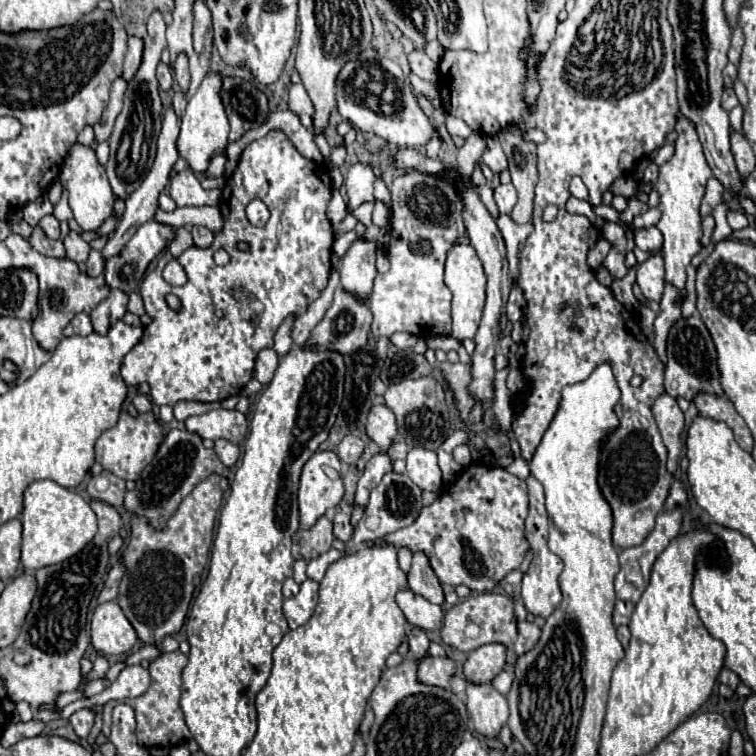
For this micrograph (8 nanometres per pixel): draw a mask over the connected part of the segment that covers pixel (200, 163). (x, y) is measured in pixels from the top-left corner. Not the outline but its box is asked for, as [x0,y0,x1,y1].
[177,71,229,171]

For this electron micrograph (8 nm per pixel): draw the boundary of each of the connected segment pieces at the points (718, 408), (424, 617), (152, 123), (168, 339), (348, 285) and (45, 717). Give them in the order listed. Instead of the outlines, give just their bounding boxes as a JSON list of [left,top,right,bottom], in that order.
[[693,393,755,451],[397,587,443,629],[105,11,167,199],[121,129,333,405],[339,237,377,299],[33,665,151,723]]

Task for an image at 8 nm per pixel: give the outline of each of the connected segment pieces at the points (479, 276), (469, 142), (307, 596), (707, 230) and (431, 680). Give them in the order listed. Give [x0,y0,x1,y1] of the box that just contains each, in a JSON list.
[[445,243,485,339],[457,133,485,175],[283,579,319,629],[700,215,715,247],[419,657,457,689]]

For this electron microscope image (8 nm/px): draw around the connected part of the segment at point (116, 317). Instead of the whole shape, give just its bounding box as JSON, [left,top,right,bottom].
[91,289,129,335]

